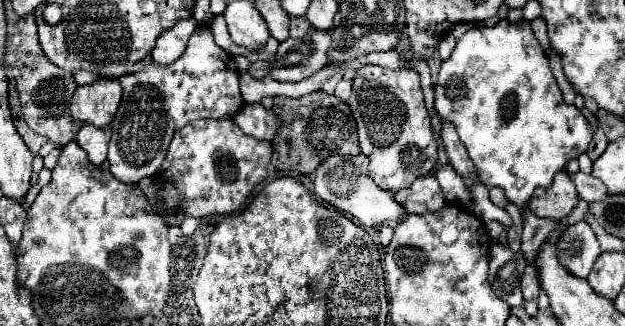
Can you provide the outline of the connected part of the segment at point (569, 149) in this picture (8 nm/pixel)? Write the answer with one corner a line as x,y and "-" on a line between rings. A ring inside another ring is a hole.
500,20
492,28
468,30
458,40
450,58
442,62
434,90
438,114
454,122
482,184
488,188
500,186
506,192
506,198
518,204
518,208
530,200
534,188
548,188
556,172
564,170
570,160
584,154
594,138
594,130
586,116
574,104
564,102
550,70
548,56
530,30
530,24
524,20
518,24

